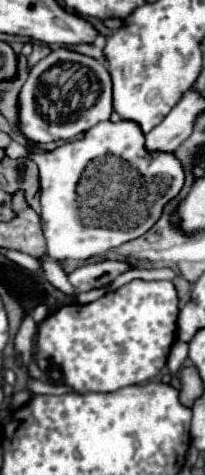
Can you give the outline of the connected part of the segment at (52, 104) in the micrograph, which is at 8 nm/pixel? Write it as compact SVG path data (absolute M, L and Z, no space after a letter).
M67 47L51 51L45 59L41 59L37 65L33 65L29 79L25 87L21 89L19 95L19 105L21 105L21 117L19 117L19 127L25 137L37 141L37 143L49 143L49 141L69 141L79 133L89 131L93 125L99 121L107 121L111 117L113 105L111 105L111 77L107 73L107 67L87 55L75 53Z

